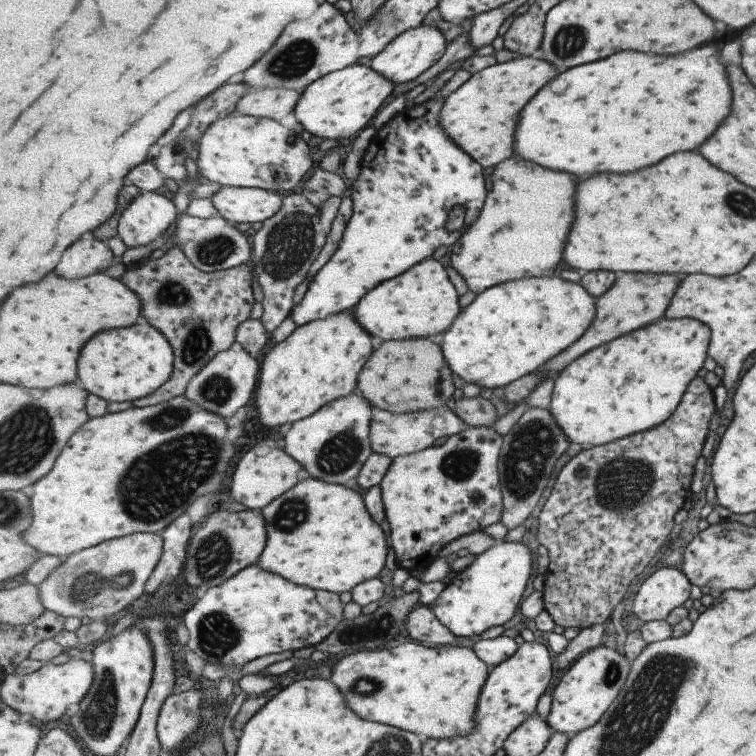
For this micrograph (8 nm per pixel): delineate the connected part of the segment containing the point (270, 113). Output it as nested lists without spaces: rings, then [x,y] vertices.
[[[264,88],[251,90],[239,104],[237,111],[243,115],[283,120],[295,112],[301,92],[295,89]]]

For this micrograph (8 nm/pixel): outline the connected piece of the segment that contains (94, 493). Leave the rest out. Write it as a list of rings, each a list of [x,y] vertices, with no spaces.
[[[185,395],[157,405],[133,407],[126,411],[90,418],[89,422],[69,440],[65,450],[57,458],[53,470],[33,485],[33,494],[30,497],[33,506],[33,524],[25,530],[25,542],[31,544],[35,550],[39,550],[41,555],[66,558],[108,540],[135,533],[164,531],[175,518],[183,516],[197,498],[210,495],[213,499],[214,495],[218,494],[221,482],[227,470],[231,468],[235,456],[233,444],[225,442],[228,428],[227,419],[201,408]]]

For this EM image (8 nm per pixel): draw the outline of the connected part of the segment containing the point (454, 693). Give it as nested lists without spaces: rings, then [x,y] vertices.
[[[405,642],[385,650],[363,650],[344,656],[331,680],[349,698],[357,716],[418,734],[424,740],[453,740],[477,728],[477,708],[491,667],[463,646],[430,648]]]

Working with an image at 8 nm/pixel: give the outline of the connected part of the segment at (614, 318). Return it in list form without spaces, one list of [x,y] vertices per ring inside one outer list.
[[[619,274],[617,284],[614,284],[613,288],[605,293],[605,296],[600,296],[597,299],[597,316],[592,327],[585,332],[581,340],[577,340],[577,344],[573,344],[561,352],[559,356],[555,356],[553,360],[544,364],[540,368],[541,372],[545,376],[551,376],[555,372],[561,373],[572,362],[587,355],[591,350],[595,350],[611,340],[617,340],[625,334],[631,334],[639,328],[663,321],[677,288],[679,288],[677,278],[669,276],[669,274],[639,274],[639,276],[637,274]]]

